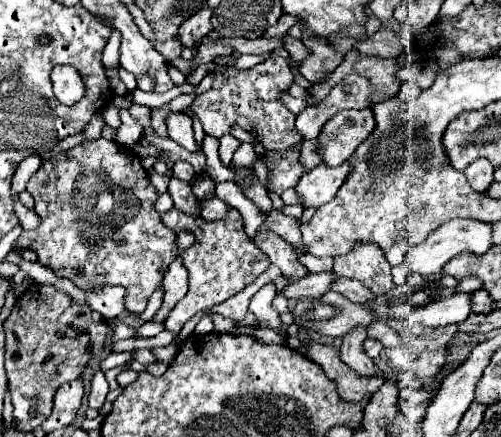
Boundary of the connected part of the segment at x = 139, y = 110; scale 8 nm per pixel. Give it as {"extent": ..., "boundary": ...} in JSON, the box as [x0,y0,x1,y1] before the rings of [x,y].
{"extent":[129,104,151,129],"boundary":[[[133,104],[129,108],[129,113],[135,121],[138,121],[140,125],[145,129],[151,127],[151,109],[147,106]]]}

